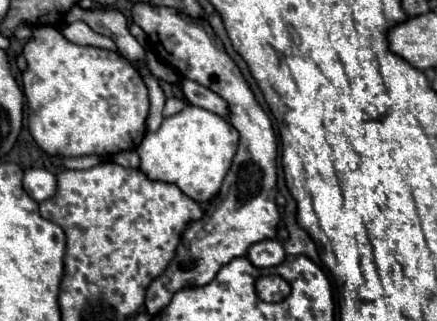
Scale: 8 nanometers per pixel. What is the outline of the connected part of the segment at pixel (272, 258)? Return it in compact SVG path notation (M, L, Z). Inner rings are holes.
M265 239L263 243L255 243L249 247L247 259L251 259L251 263L255 267L275 267L285 259L283 253L283 245L275 239Z

